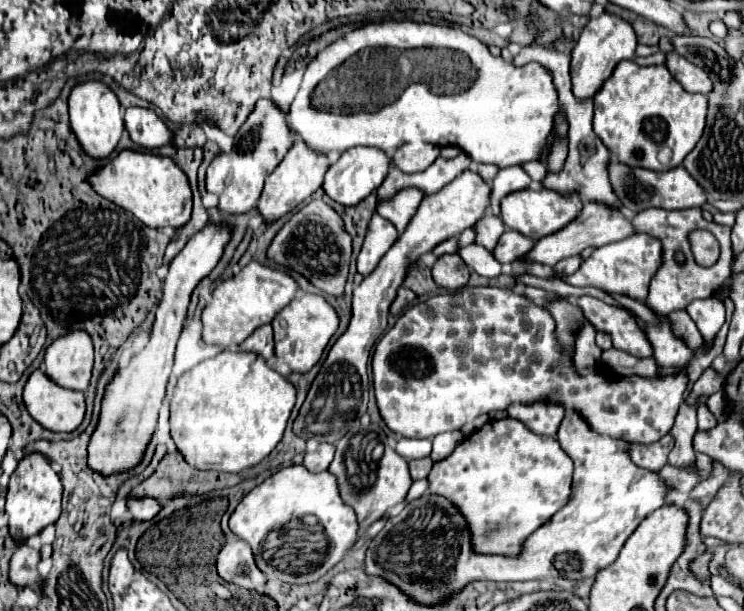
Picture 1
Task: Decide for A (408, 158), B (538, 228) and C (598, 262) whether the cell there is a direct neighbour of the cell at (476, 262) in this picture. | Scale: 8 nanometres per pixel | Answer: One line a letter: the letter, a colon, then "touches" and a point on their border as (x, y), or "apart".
A: apart
B: apart
C: apart

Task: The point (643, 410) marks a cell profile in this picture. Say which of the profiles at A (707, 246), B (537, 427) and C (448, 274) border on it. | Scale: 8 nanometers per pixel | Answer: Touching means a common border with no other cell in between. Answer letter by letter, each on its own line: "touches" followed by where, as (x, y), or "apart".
A: apart
B: touches (535, 403)
C: touches (455, 289)

